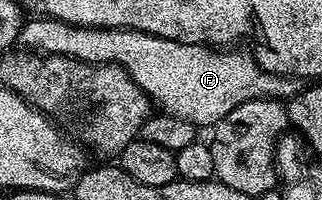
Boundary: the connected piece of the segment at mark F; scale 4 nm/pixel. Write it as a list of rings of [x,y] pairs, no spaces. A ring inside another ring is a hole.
[[[33,17],[30,21],[22,22],[19,43],[26,52],[42,55],[65,55],[68,59],[77,59],[80,63],[114,63],[119,65],[143,89],[154,104],[157,103],[166,115],[183,117],[183,121],[191,121],[199,129],[216,127],[231,109],[256,99],[279,99],[288,101],[302,90],[302,80],[288,75],[276,75],[257,64],[252,54],[237,49],[214,49],[203,43],[181,43],[163,37],[155,37],[142,31],[128,31],[126,27],[75,27],[72,23],[64,23],[48,17]]]

